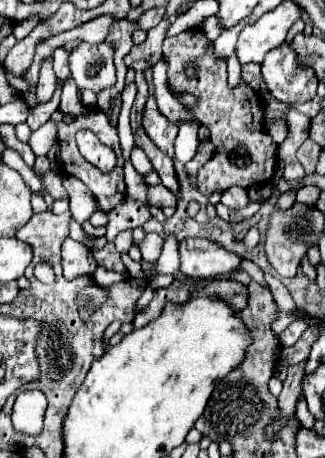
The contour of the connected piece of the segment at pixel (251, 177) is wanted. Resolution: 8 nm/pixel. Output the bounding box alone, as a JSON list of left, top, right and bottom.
[162,29,278,197]

